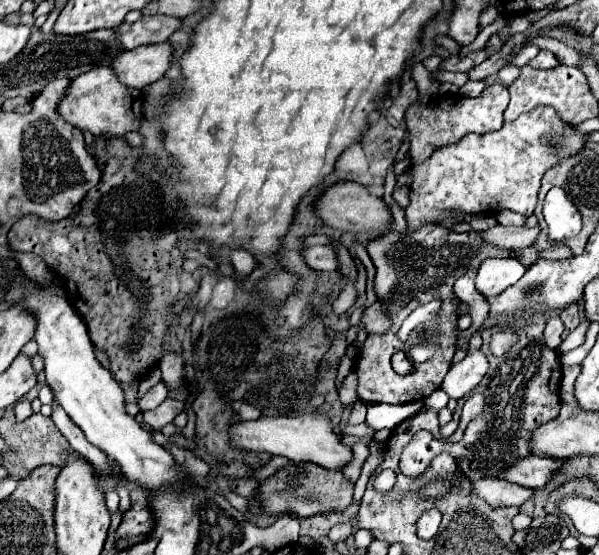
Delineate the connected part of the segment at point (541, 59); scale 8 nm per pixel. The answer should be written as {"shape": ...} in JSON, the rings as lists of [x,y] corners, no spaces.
{"shape":[[[539,50],[539,54],[535,56],[535,60],[531,60],[529,64],[531,64],[533,68],[553,68],[553,66],[557,66],[559,62],[557,62],[557,58],[555,58],[553,52],[549,52],[549,50]]]}

